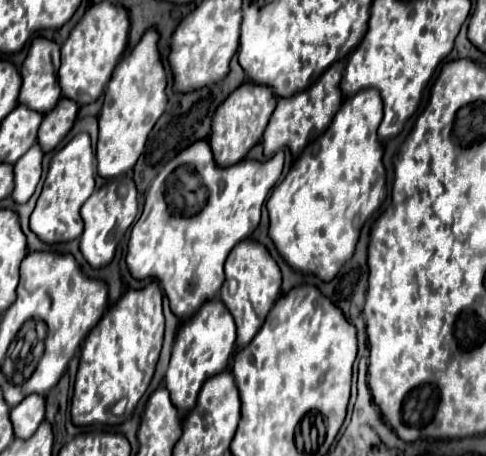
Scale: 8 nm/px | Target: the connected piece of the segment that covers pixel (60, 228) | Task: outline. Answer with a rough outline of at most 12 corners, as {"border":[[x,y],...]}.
{"border":[[87,133],[51,159],[31,231],[43,243],[83,233],[95,189]]}

